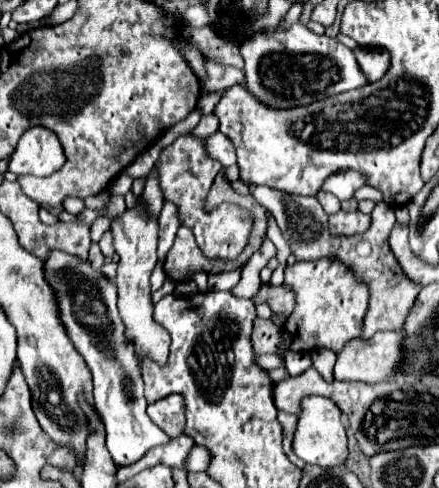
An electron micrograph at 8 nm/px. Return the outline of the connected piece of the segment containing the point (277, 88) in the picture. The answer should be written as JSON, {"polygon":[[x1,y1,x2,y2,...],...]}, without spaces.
{"polygon":[[293,24,287,32,275,28,269,34,257,34,241,44,245,60,245,88,265,106,275,110,289,110,309,106,329,96,355,90,367,84,355,54,337,38,317,36,303,24]]}

